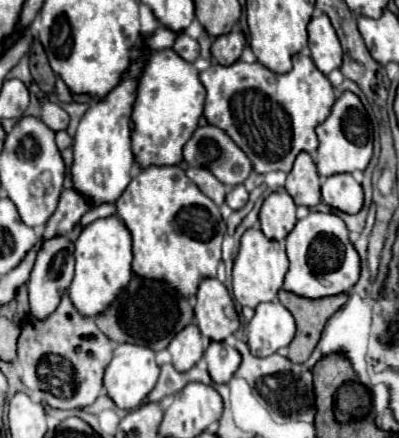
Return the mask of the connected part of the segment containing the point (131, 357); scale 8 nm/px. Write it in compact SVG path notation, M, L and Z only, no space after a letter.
M119 344L111 364L105 370L105 390L119 408L133 410L147 398L157 378L159 378L159 366L155 362L155 352L151 348L135 346L135 344Z

